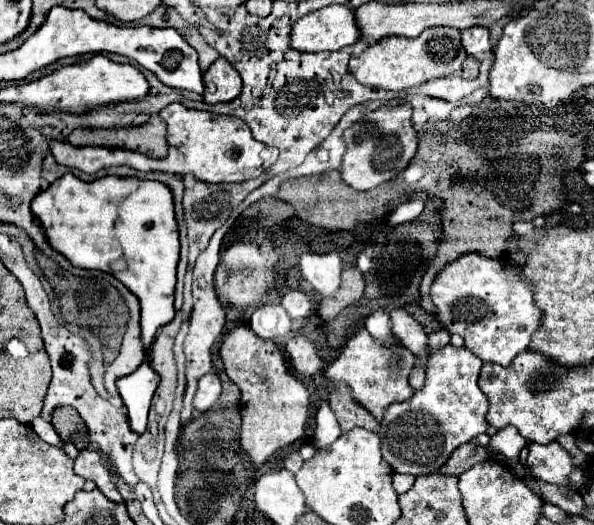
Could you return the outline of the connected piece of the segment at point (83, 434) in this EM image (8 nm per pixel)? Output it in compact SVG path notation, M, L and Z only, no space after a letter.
M57 407L53 411L53 427L65 443L73 443L79 451L89 447L89 431L81 415L73 407Z

